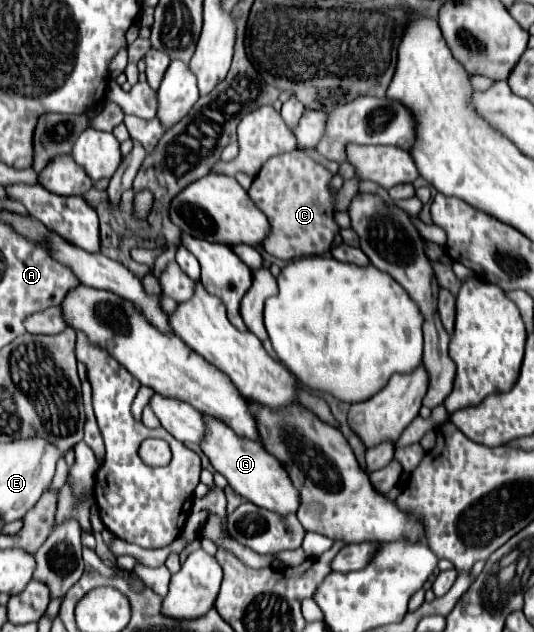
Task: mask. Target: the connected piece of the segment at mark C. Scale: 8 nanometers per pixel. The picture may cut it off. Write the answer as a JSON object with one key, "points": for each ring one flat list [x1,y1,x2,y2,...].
{"points":[[297,147,294,151,270,157,262,169,258,171,252,187,248,189,250,199,256,203,260,211,264,211,270,233,264,239,266,253,290,261,306,255,322,255,330,251,332,241,338,233,338,225,334,223,334,193,328,183,332,173,314,163]]}

